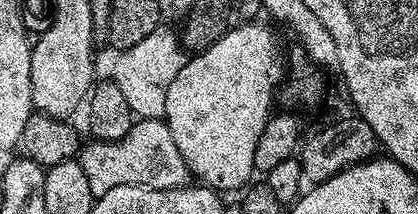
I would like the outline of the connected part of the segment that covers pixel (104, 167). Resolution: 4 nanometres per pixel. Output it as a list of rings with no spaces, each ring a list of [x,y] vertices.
[[[139,118],[123,140],[92,139],[90,143],[82,145],[77,159],[85,170],[85,178],[89,178],[89,190],[97,198],[117,186],[169,190],[186,188],[192,179],[185,158],[181,158],[181,150],[177,150],[177,142],[173,142],[173,134],[169,134],[166,119]]]

